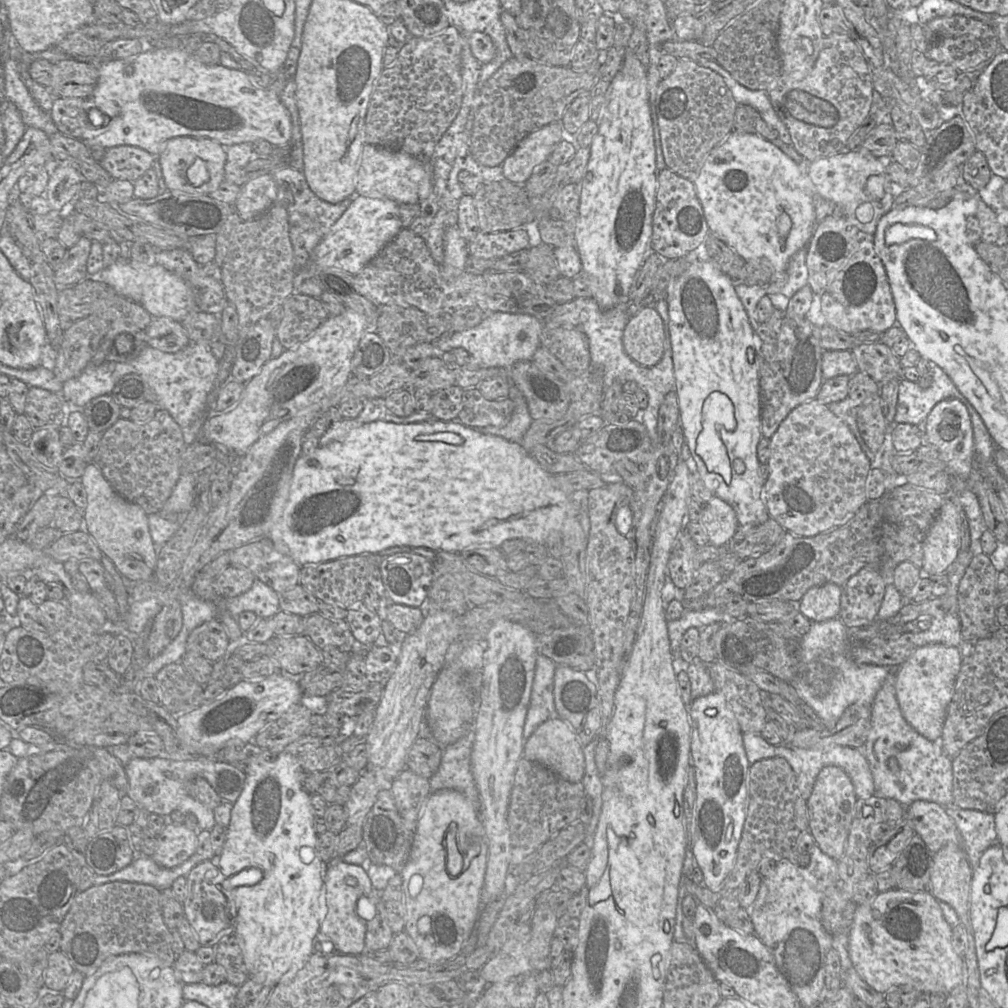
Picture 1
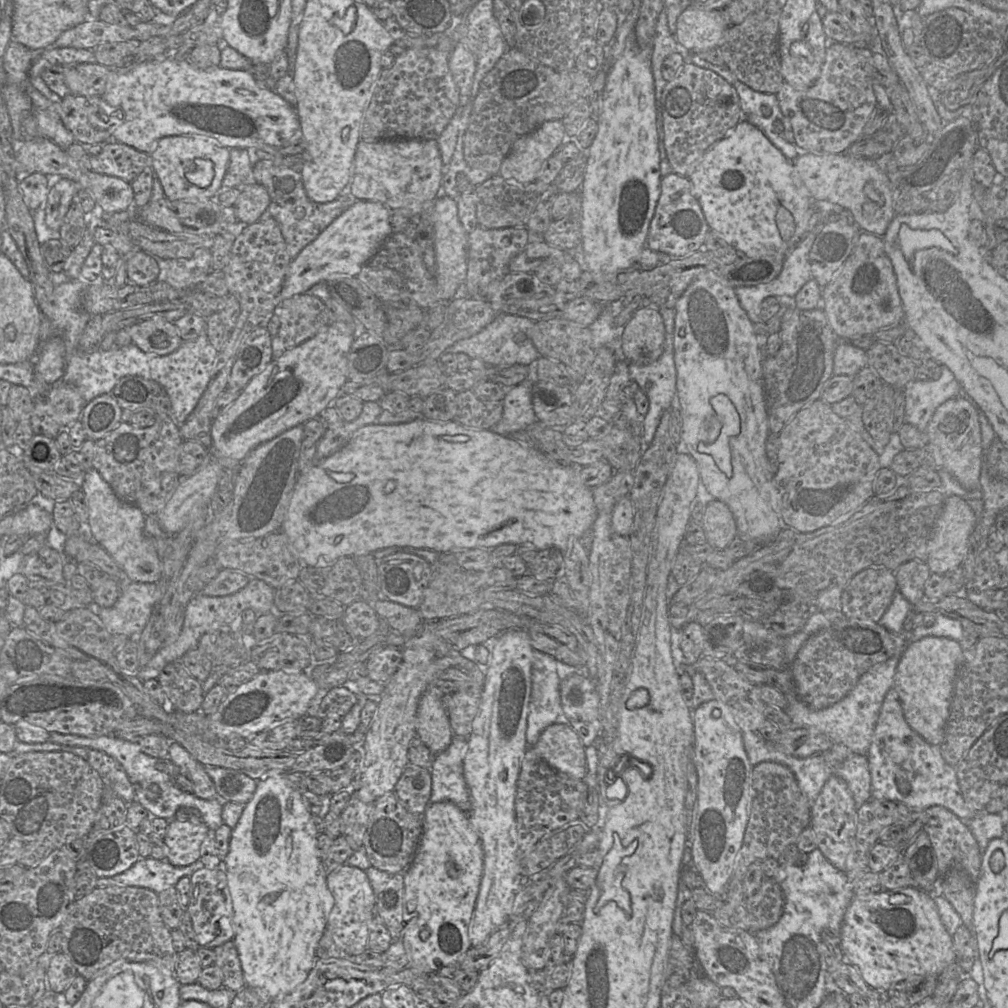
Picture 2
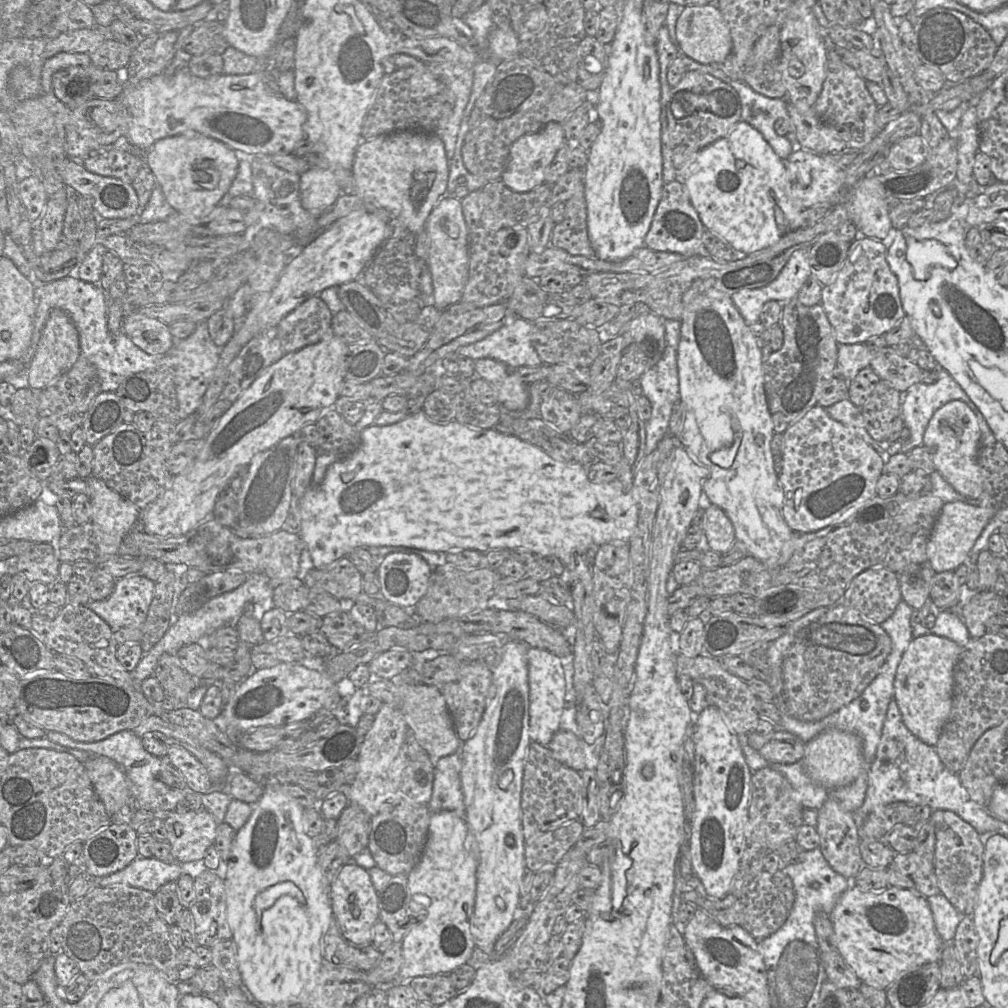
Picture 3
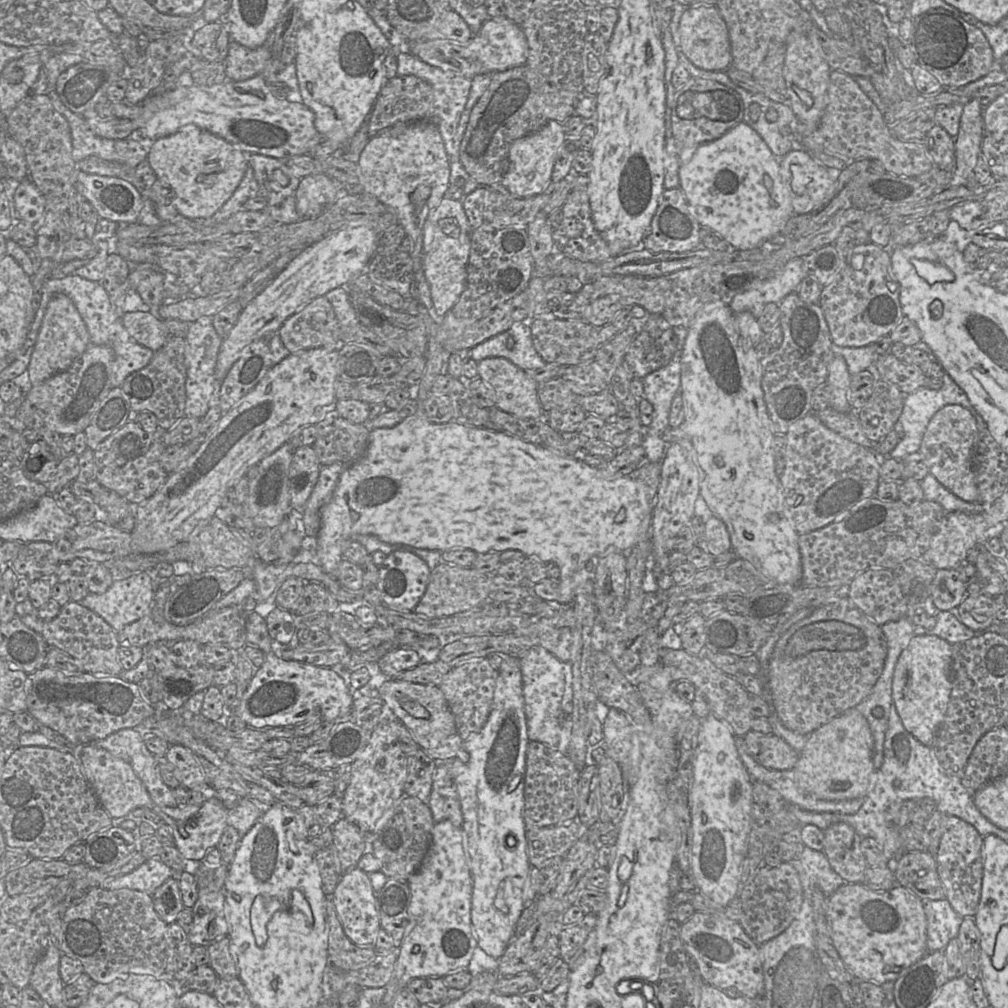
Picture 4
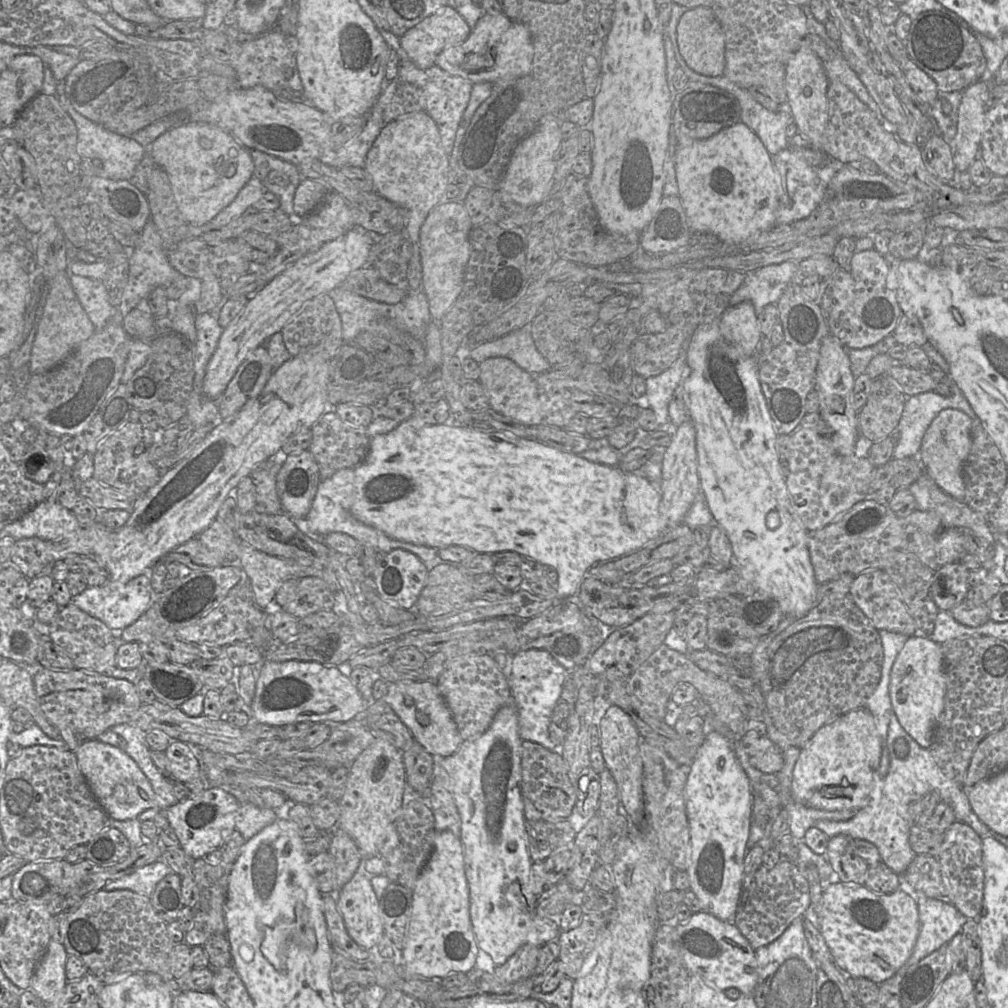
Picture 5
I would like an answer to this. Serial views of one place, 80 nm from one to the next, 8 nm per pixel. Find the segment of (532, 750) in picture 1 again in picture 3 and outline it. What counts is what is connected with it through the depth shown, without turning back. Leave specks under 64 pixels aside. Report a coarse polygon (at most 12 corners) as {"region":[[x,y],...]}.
{"region":[[558,730],[547,748],[579,773],[586,769],[581,739]]}

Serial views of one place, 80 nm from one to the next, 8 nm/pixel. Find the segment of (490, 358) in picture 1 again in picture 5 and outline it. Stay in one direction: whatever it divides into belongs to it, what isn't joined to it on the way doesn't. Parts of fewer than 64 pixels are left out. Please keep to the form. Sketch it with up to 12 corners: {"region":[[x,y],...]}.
{"region":[[529,326],[473,344],[477,363],[507,357],[531,375],[551,364],[536,348]]}

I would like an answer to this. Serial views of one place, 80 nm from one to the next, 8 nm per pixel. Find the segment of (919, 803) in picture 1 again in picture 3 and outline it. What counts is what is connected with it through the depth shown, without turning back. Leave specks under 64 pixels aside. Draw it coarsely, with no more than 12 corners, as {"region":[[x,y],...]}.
{"region":[[934,810],[941,893],[972,916],[985,845],[950,810]]}

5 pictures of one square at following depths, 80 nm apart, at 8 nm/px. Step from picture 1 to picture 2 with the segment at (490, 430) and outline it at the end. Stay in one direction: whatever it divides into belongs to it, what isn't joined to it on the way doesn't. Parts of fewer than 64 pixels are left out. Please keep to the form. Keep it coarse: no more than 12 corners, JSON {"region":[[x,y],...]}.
{"region":[[533,381],[507,388],[503,415],[490,430],[503,436],[537,421]]}

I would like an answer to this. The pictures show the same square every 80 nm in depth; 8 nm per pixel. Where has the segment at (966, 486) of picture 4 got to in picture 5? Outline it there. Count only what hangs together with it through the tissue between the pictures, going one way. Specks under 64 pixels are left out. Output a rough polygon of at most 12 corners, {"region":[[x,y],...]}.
{"region":[[939,412],[919,452],[924,473],[962,501],[972,419]]}

